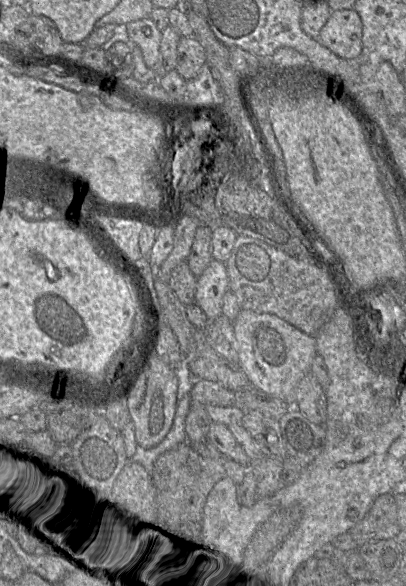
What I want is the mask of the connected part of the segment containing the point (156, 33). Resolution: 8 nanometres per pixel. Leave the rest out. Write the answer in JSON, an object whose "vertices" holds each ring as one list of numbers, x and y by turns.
{"vertices":[[143,18,125,25,131,44,139,46,145,64,154,69,159,60,161,31,151,18]]}

